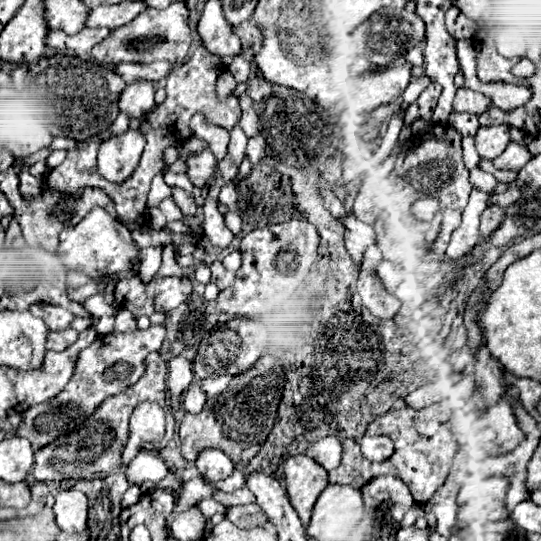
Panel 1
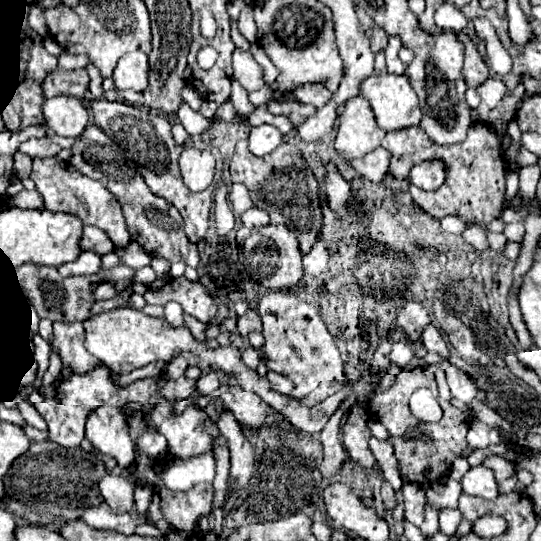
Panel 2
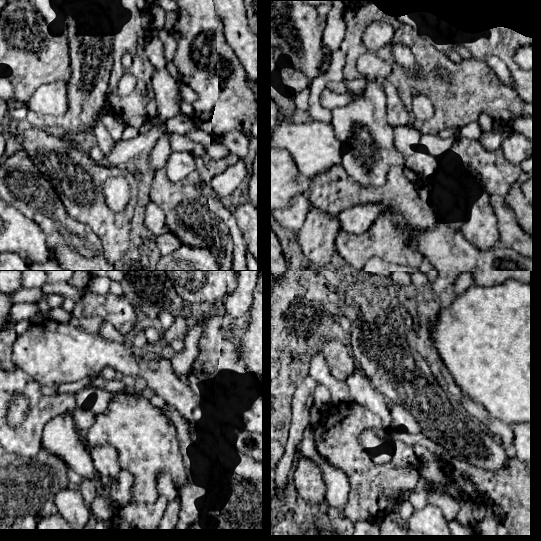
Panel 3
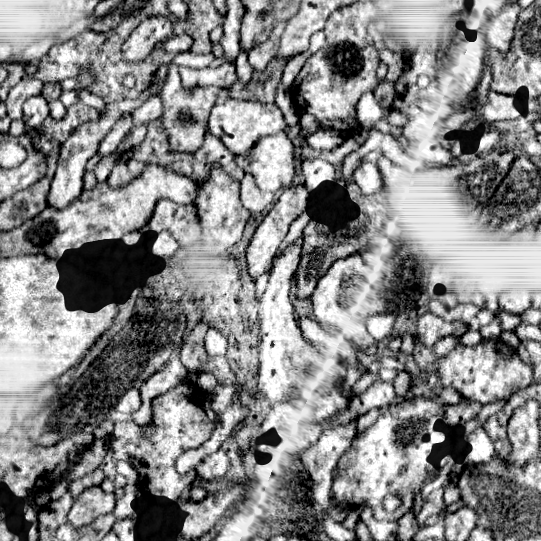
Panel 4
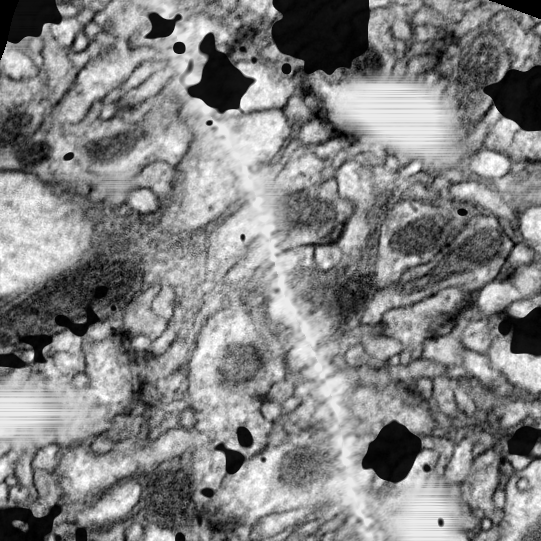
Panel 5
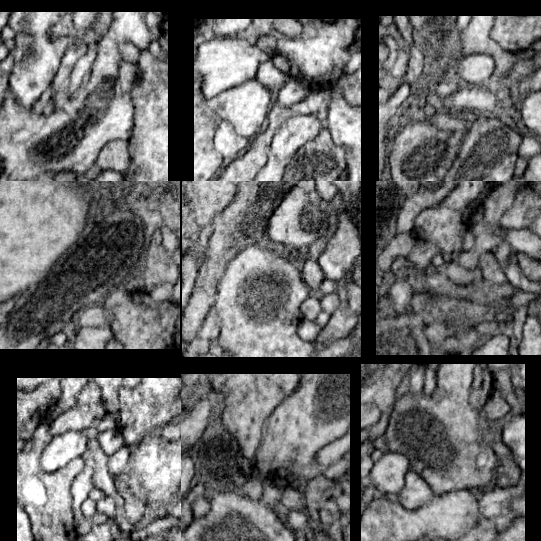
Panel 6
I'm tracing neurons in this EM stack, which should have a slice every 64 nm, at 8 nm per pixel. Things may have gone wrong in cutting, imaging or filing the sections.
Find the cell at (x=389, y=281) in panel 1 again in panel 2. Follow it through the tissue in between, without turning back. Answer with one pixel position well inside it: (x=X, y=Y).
(x=401, y=354)

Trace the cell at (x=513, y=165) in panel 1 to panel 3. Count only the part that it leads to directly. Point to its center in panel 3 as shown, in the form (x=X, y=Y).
(x=449, y=507)

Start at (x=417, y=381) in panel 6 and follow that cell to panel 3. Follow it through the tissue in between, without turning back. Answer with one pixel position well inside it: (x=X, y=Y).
(x=60, y=439)

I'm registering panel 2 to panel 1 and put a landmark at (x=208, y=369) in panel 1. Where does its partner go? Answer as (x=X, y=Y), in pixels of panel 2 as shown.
(x=250, y=231)

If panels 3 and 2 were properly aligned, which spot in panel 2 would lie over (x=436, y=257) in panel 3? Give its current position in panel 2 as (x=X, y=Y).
(x=512, y=211)

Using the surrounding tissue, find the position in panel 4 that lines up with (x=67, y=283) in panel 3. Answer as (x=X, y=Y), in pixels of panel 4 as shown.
(x=478, y=301)

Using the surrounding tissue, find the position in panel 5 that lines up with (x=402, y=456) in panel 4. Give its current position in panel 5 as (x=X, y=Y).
(x=296, y=485)

